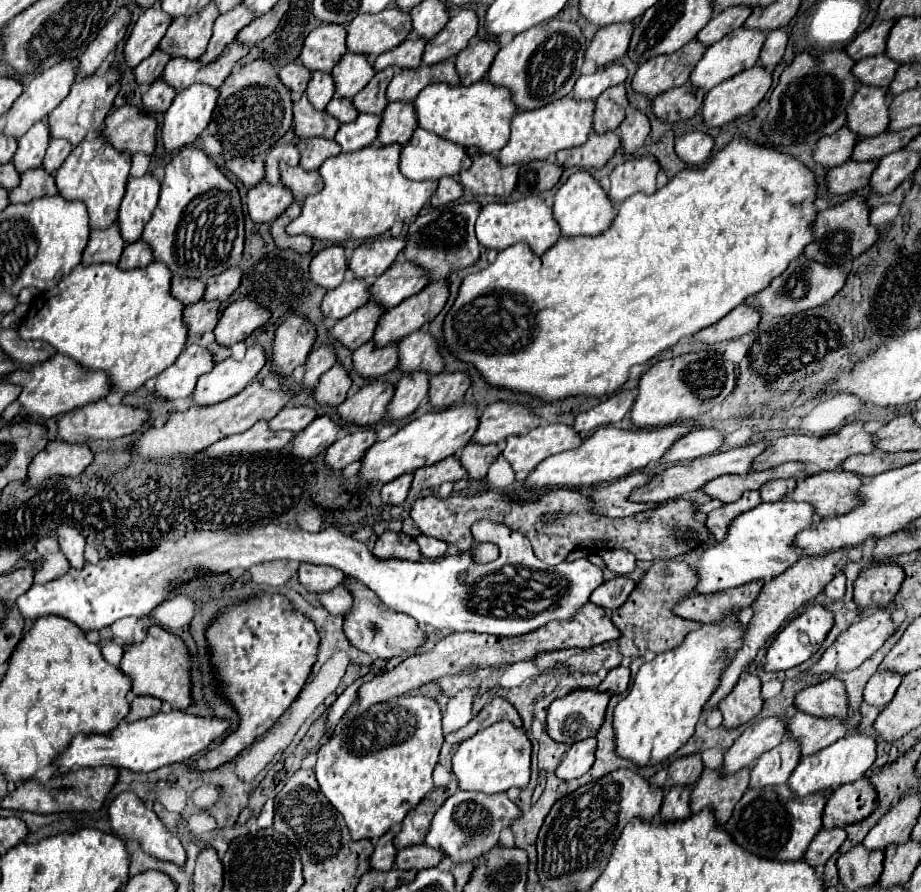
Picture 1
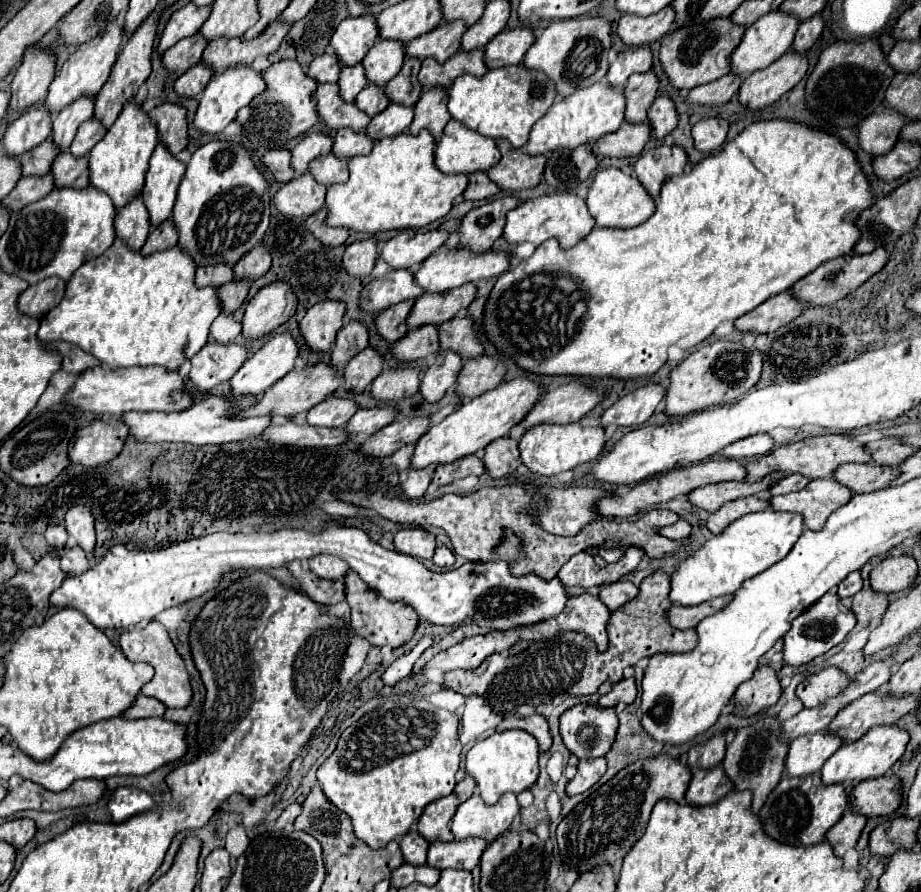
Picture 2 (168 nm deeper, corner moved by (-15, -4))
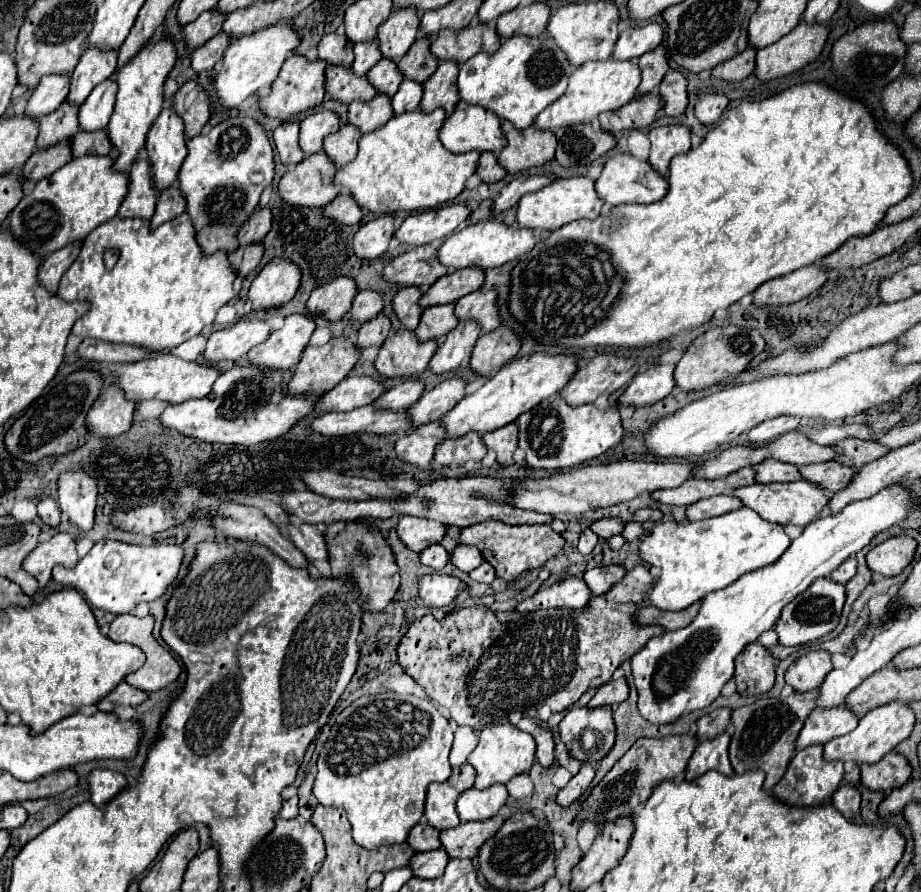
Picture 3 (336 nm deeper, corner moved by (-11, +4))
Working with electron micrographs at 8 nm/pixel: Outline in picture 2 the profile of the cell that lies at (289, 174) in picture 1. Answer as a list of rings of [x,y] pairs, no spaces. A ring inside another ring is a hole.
[[[329,152],[327,156],[317,156],[309,164],[309,170],[315,176],[315,180],[319,180],[325,186],[341,184],[349,176],[349,164],[347,162],[349,162],[347,158],[337,158],[333,152]]]

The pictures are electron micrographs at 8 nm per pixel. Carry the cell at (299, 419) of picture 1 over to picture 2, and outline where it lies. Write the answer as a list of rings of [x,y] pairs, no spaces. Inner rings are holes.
[[[329,396],[315,408],[307,412],[307,424],[311,426],[327,426],[327,428],[343,428],[347,420],[359,410],[357,402],[351,398]]]

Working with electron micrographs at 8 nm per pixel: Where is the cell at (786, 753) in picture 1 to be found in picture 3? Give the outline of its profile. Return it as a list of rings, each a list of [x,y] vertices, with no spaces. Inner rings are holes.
[[[833,708],[831,712],[811,712],[797,736],[795,750],[803,750],[807,746],[823,746],[833,738],[839,738],[843,734],[849,734],[855,730],[859,718],[853,716],[851,710]]]

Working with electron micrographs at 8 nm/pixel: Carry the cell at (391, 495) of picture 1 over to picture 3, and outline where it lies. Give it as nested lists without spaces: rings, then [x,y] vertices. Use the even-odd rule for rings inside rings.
[[[409,434],[395,442],[395,452],[403,462],[425,470],[433,460],[433,452],[437,444],[439,444],[437,438],[423,438],[419,434]]]

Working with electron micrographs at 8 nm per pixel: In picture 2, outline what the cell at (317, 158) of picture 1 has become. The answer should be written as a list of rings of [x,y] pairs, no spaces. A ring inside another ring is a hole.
[[[343,128],[343,130],[337,130],[337,134],[335,134],[333,154],[353,158],[359,154],[367,154],[373,146],[375,146],[375,142],[371,142],[367,132],[351,132],[349,128]]]

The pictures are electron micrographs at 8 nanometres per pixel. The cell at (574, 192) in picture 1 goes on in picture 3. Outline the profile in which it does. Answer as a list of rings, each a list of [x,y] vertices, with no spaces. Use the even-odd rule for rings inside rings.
[[[617,154],[611,156],[605,166],[601,176],[595,182],[595,192],[597,196],[609,204],[609,206],[619,206],[619,204],[651,204],[655,200],[661,200],[667,192],[667,182],[647,164],[647,160],[637,160],[629,154]]]

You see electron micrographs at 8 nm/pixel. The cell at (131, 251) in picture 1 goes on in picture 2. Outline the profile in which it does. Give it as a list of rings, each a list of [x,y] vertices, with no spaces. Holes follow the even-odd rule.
[[[167,218],[163,224],[159,224],[157,228],[151,230],[147,242],[145,242],[143,248],[141,248],[141,254],[143,254],[143,256],[149,256],[149,254],[153,254],[153,252],[167,250],[167,248],[171,248],[171,246],[177,244],[177,238],[179,238],[177,228],[175,228],[173,220]]]

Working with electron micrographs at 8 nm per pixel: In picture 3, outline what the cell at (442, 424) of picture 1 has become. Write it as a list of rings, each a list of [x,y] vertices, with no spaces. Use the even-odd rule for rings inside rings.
[[[531,354],[511,360],[495,376],[491,376],[475,394],[461,398],[455,404],[455,408],[441,418],[441,424],[447,428],[445,438],[461,438],[469,432],[477,432],[483,436],[491,430],[515,422],[523,412],[535,408],[541,400],[557,394],[567,384],[567,378],[575,374],[575,368],[577,368],[577,358],[565,354],[557,354],[557,356]]]

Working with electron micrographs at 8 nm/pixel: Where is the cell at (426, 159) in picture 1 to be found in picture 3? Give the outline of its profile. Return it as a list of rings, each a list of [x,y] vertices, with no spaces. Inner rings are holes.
[[[459,102],[455,112],[445,120],[439,140],[453,154],[465,154],[473,150],[499,154],[505,146],[499,118],[493,112],[483,112],[483,108],[463,102]]]

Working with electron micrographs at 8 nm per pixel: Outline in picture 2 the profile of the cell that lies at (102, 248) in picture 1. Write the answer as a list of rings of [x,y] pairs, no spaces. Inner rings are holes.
[[[135,196],[129,204],[125,204],[115,218],[117,238],[123,238],[131,248],[141,248],[149,236],[151,222],[149,212],[143,204],[141,196]]]

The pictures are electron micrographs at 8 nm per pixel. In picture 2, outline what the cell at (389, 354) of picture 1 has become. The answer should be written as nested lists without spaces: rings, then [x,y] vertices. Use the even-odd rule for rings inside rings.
[[[425,324],[409,330],[405,338],[391,346],[391,352],[399,362],[415,362],[439,352],[439,326]]]

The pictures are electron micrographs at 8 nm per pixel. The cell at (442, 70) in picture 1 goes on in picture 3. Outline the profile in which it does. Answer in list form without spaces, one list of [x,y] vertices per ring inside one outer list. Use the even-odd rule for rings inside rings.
[[[471,24],[465,32],[439,32],[439,36],[431,42],[431,54],[439,60],[453,60],[463,64],[471,56],[485,52],[495,54],[501,46],[501,40],[493,26],[489,24]]]

